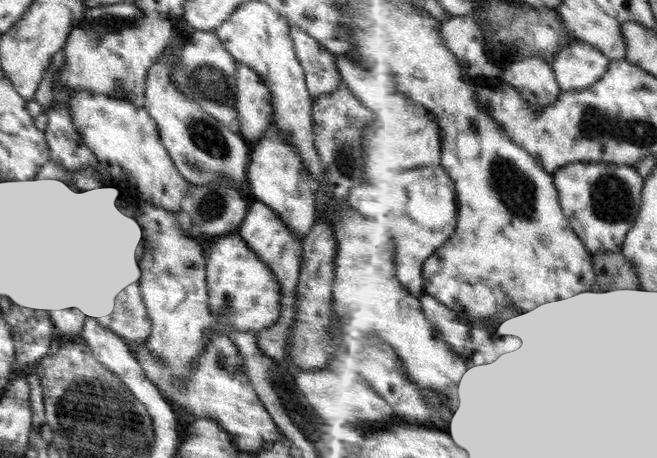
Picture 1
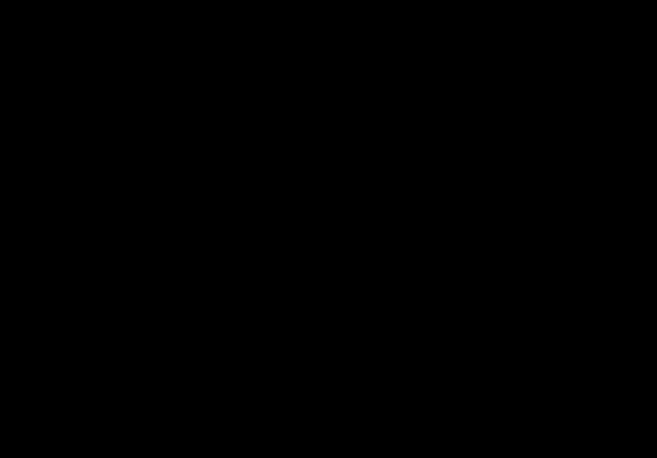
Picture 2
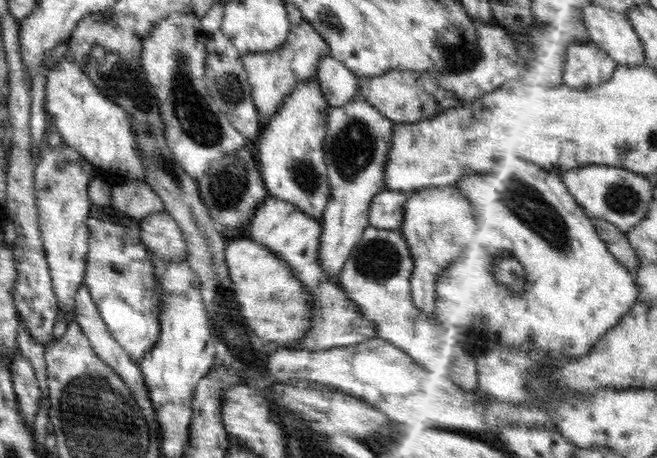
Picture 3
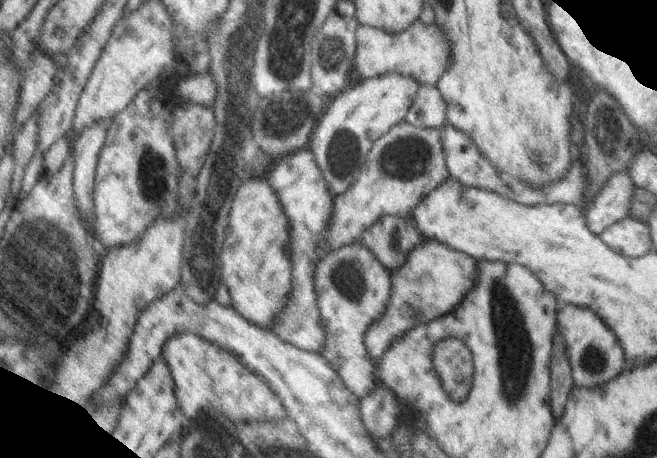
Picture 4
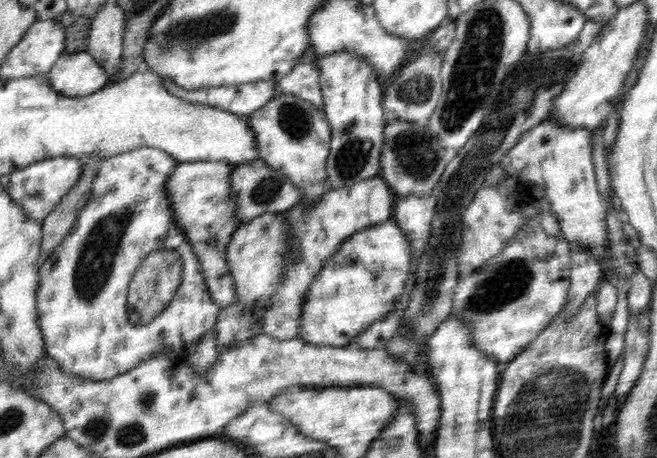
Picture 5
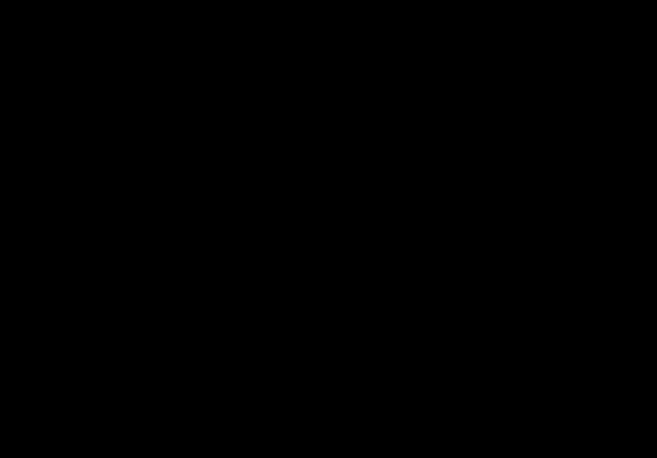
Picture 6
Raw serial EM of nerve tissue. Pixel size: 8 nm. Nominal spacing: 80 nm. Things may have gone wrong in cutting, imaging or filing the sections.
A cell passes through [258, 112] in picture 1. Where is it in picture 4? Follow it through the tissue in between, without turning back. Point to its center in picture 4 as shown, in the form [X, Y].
[422, 52]

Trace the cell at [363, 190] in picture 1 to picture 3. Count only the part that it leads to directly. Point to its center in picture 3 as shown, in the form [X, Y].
[386, 213]

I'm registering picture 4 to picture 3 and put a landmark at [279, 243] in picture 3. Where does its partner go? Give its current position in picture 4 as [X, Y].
[282, 201]

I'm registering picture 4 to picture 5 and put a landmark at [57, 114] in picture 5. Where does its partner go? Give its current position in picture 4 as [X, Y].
[623, 278]

